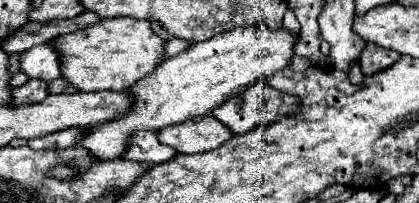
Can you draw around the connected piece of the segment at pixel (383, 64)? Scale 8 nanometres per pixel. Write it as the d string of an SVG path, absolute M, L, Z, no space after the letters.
M366 44L360 54L360 68L364 74L376 74L388 66L392 66L400 58L398 52L380 48L376 44Z

